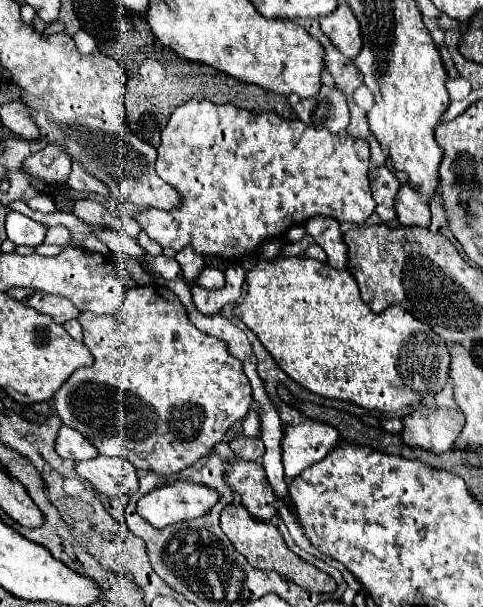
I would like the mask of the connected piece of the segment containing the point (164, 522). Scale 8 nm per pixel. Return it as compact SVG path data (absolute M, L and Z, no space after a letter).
M191 481L155 487L137 501L137 513L153 527L167 527L185 519L203 517L217 503L217 493Z

